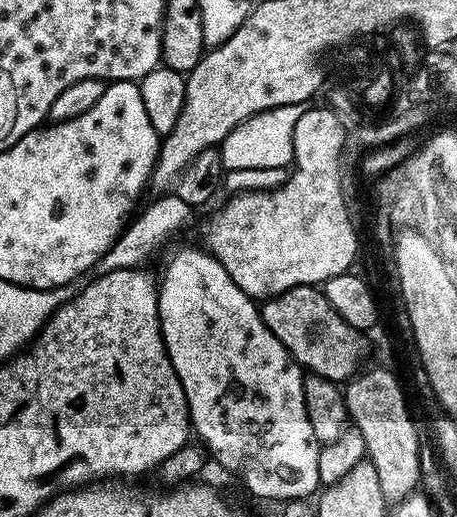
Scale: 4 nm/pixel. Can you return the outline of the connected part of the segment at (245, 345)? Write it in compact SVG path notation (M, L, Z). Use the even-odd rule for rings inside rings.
M195 245L195 247L182 247L179 251L171 253L170 260L162 271L162 279L160 275L158 283L158 316L166 352L172 361L172 369L176 369L176 377L180 377L180 385L188 401L190 426L193 434L202 438L201 446L208 452L209 458L213 462L215 459L228 474L235 475L258 499L309 500L309 495L313 496L320 487L320 465L318 464L320 445L316 441L316 433L312 433L312 425L308 425L308 409L304 405L304 371L288 353L288 349L284 349L284 345L276 341L272 329L264 325L259 304L251 299L248 293L244 293L244 289L240 289L236 281L232 281L228 269L224 269L224 265L220 265L220 261L216 261L214 255L201 246Z

